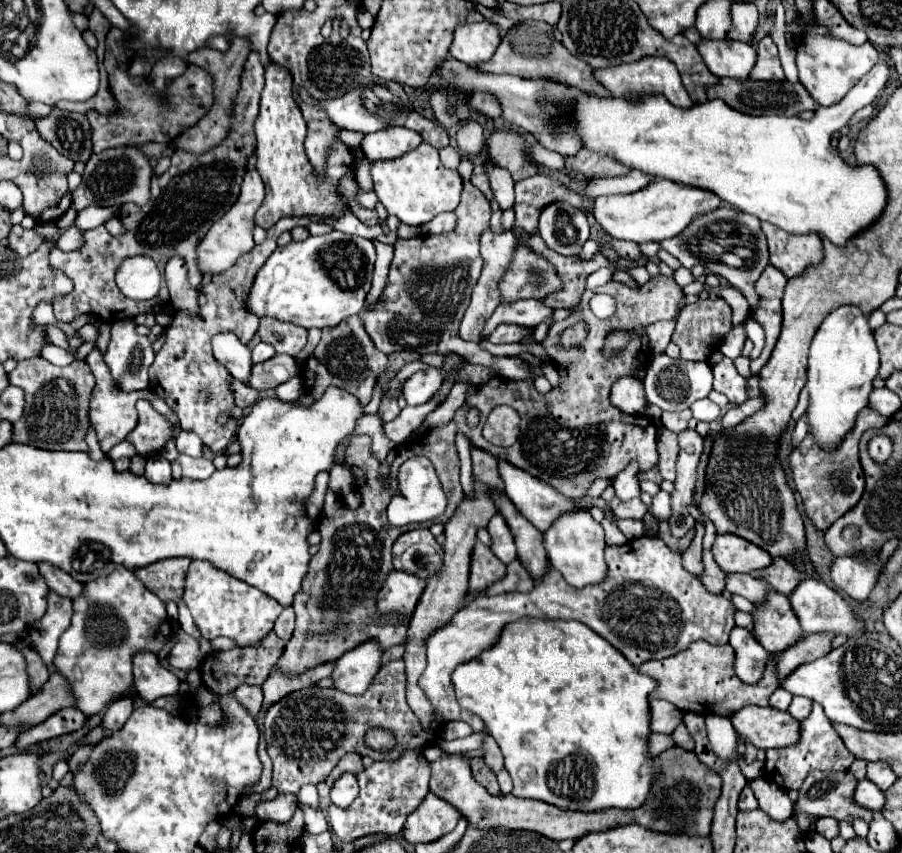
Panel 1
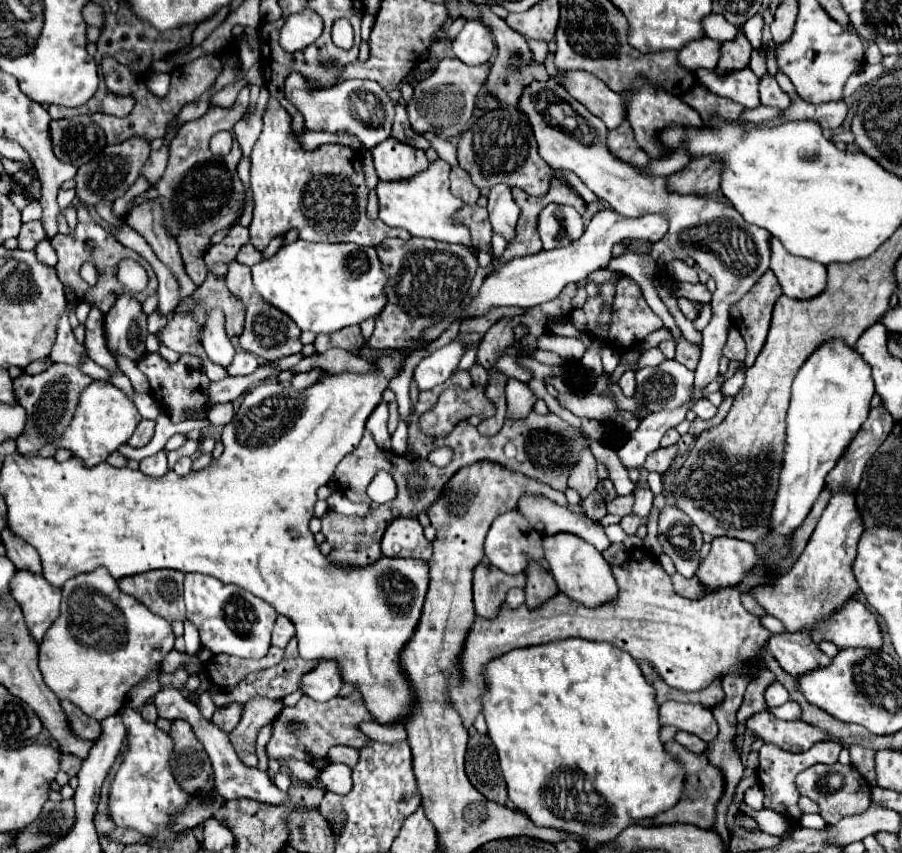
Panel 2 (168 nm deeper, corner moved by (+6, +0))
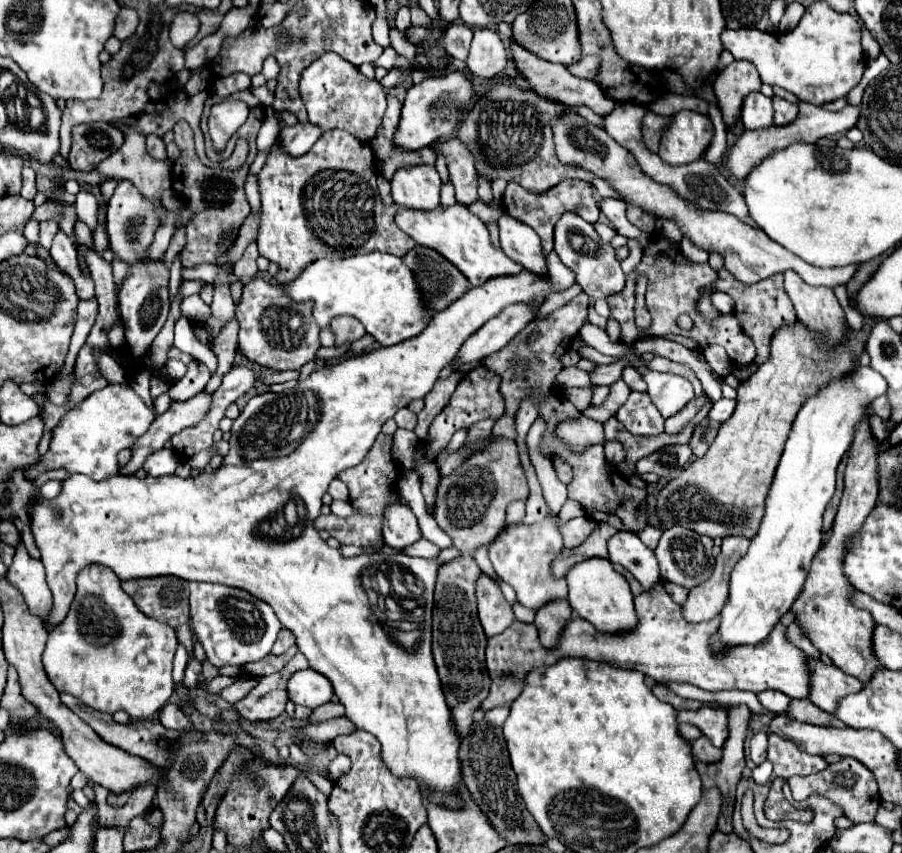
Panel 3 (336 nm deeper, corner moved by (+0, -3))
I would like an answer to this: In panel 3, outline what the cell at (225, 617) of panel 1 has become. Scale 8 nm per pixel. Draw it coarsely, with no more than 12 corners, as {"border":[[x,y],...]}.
{"border":[[190,583],[190,621],[216,669],[270,655],[282,629],[248,591]]}

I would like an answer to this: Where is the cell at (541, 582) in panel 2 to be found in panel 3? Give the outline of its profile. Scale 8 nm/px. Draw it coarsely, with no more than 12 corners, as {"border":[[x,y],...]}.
{"border":[[552,601],[536,613],[546,649],[558,645],[558,633],[572,617],[568,601]]}

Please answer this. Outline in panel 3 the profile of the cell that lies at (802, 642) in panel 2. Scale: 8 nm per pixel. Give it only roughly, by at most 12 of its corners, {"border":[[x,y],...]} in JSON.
{"border":[[808,659],[810,701],[834,713],[838,697],[862,683],[834,665]]}

